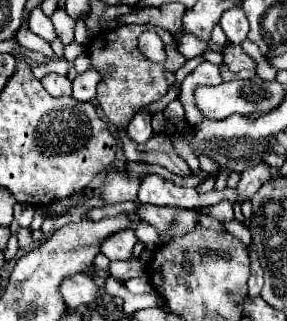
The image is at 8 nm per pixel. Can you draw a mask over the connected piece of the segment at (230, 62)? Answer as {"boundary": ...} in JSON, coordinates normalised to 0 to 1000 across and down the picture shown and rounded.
{"boundary":[[[791,140],[791,153],[777,159],[777,202],[791,202],[812,227],[833,227],[840,215],[875,215],[875,221],[895,221],[895,196],[854,171],[854,159],[833,146],[833,140]]]}

